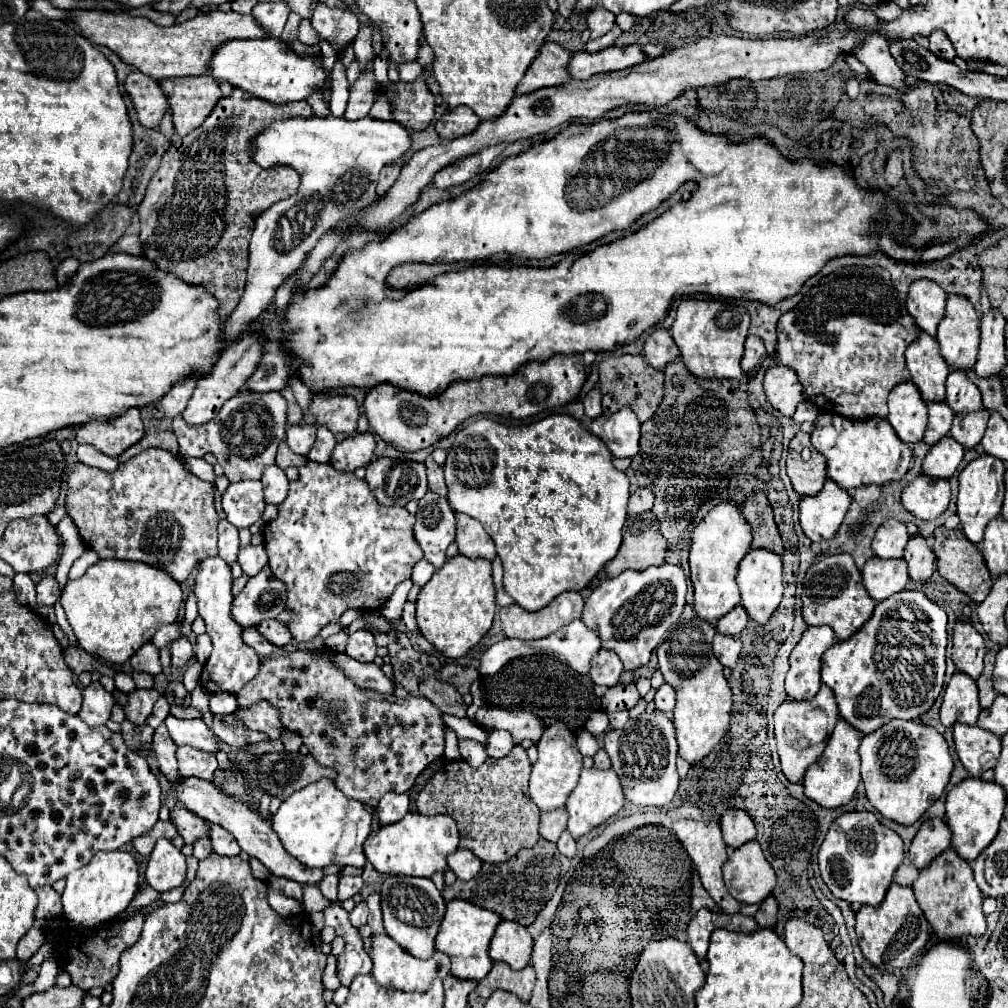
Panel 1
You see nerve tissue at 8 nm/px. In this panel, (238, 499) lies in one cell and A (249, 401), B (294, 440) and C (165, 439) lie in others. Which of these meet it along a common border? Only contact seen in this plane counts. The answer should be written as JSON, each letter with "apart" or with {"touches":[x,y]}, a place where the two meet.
{"A":{"touches":[246,479]},"B":"apart","C":"apart"}

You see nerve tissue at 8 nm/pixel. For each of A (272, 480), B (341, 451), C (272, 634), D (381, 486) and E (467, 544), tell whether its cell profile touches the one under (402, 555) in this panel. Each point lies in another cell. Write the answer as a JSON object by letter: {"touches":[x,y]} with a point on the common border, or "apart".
{"A":{"touches":[287,494]},"B":{"touches":[337,469]},"C":{"touches":[289,633]},"D":{"touches":[377,500]},"E":"apart"}

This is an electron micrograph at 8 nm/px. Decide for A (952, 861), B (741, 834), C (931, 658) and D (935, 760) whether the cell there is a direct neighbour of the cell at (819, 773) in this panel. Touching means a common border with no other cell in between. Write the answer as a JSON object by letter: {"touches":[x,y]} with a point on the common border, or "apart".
{"A":"apart","B":"apart","C":{"touches":[852,725]},"D":{"touches":[859,758]}}

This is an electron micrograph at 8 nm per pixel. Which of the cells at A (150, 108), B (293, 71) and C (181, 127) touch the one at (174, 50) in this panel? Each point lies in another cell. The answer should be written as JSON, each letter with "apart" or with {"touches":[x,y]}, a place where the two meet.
{"A":{"touches":[146,75]},"B":{"touches":[228,41]},"C":{"touches":[182,76]}}

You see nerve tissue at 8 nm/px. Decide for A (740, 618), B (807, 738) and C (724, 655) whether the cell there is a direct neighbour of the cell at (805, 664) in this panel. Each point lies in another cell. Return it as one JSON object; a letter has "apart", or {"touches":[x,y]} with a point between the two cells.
{"A":"apart","B":{"touches":[805,700]},"C":"apart"}

